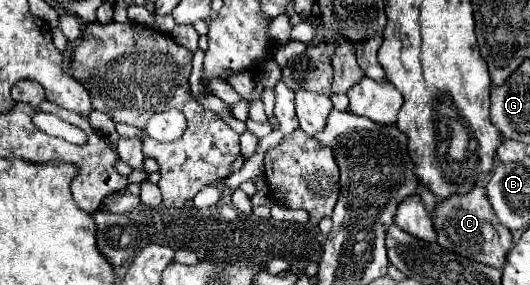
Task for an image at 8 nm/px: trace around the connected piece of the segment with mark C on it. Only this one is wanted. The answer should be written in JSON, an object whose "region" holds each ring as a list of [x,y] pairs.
{"region":[[[475,187],[475,191],[463,197],[453,197],[437,203],[435,213],[431,217],[437,231],[437,243],[441,247],[447,247],[449,251],[455,251],[463,257],[475,259],[495,269],[503,267],[505,255],[513,245],[513,235],[507,227],[499,223],[499,219],[495,219],[495,211],[487,199],[485,187]]]}

